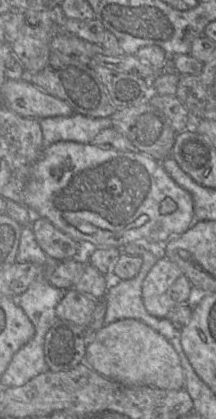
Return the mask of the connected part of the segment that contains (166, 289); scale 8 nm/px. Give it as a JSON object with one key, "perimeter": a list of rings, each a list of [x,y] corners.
{"perimeter":[[[161,256],[143,281],[144,306],[154,317],[168,318],[176,307],[188,302],[191,289],[179,266]]]}

